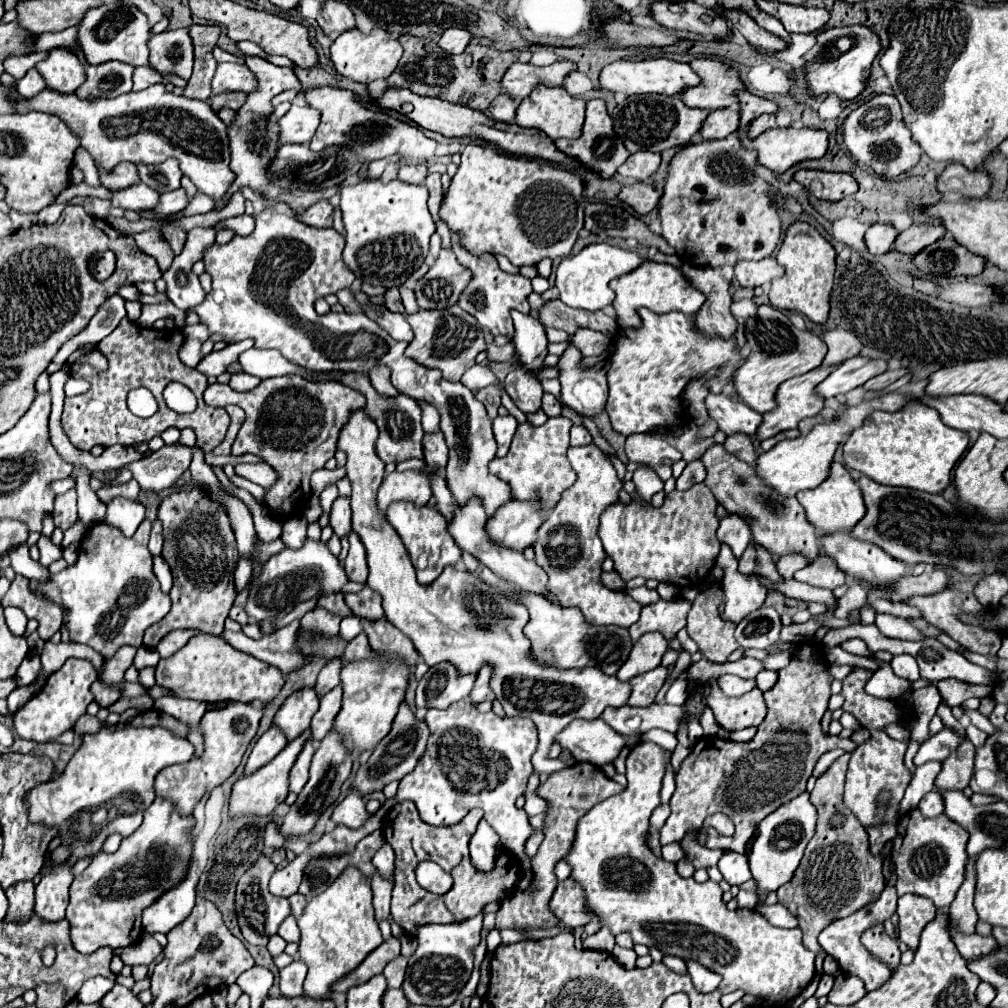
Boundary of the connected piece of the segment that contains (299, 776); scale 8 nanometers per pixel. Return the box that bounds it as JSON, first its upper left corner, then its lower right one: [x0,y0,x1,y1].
[290,740,314,792]

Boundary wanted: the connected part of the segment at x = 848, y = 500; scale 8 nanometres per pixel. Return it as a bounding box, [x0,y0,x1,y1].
[796,462,866,534]

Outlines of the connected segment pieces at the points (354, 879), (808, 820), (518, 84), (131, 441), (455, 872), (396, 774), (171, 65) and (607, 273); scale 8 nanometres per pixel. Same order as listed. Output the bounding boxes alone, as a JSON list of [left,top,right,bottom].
[[298,868,382,998],[748,792,816,892],[502,60,576,102],[62,318,228,452],[382,802,520,934],[352,700,430,794],[148,28,194,80],[556,244,644,312]]

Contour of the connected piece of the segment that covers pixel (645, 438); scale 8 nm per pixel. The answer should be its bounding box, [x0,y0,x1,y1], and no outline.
[626,434,682,480]

